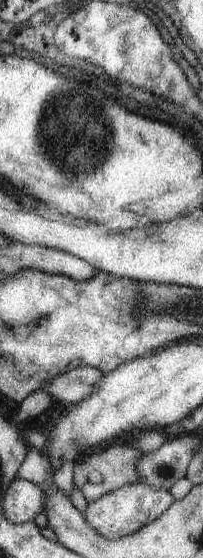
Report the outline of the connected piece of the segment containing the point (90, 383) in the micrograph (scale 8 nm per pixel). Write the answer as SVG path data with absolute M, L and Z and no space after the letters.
M77 367L54 376L41 388L45 389L52 398L59 400L61 404L70 406L87 398L103 375L95 367Z

